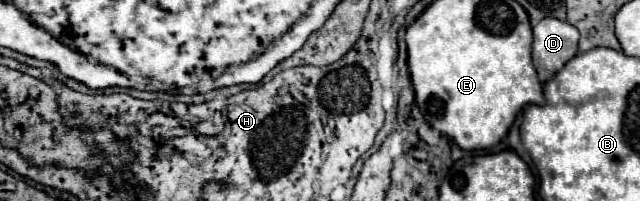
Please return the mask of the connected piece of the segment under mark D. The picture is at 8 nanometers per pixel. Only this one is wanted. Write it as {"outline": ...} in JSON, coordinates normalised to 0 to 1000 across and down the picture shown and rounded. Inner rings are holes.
{"outline":[[[850,90],[833,134],[831,299],[844,408],[856,408],[900,279],[903,149],[878,100]]]}

